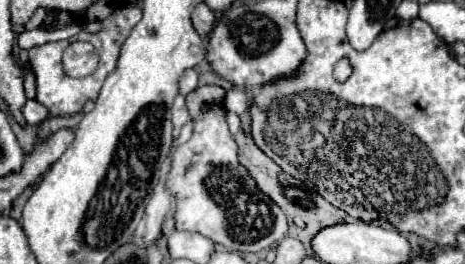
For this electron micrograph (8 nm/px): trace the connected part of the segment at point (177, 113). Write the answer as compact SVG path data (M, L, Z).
M177 95L175 97L175 103L173 103L173 125L175 125L175 131L173 131L173 137L179 135L179 129L181 125L185 125L189 121L189 111L185 107L185 97L183 95Z

